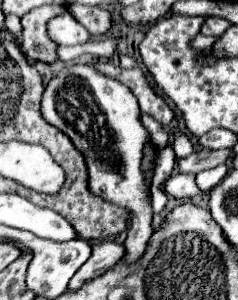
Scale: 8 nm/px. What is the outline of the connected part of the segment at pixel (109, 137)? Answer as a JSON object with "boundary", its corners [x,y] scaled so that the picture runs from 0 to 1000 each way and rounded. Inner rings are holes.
{"boundary":[[[294,213],[252,227],[218,267],[193,273],[168,373],[202,413],[294,453],[311,487],[345,507],[370,553],[378,633],[403,653],[546,700],[546,760],[521,800],[521,873],[580,873],[605,853],[647,767],[639,687],[622,667],[630,620],[605,607],[597,580],[597,487],[630,467],[630,453],[588,407],[588,360],[563,313],[496,267],[437,253],[437,240],[403,240],[378,213]]]}

